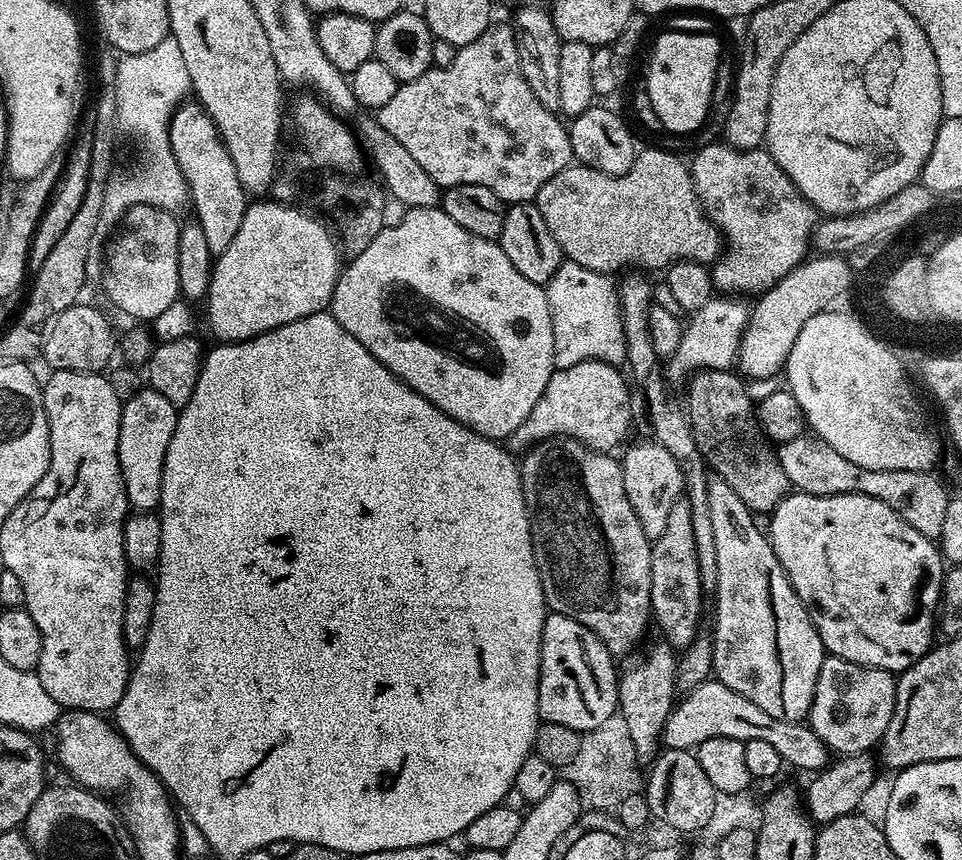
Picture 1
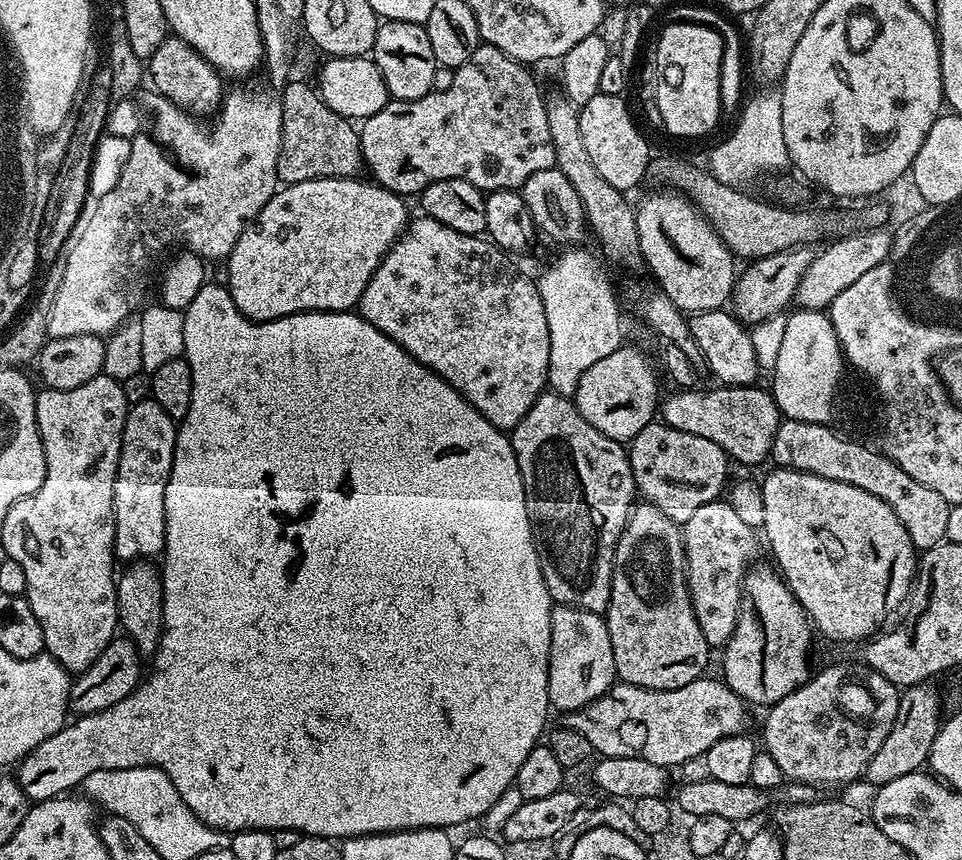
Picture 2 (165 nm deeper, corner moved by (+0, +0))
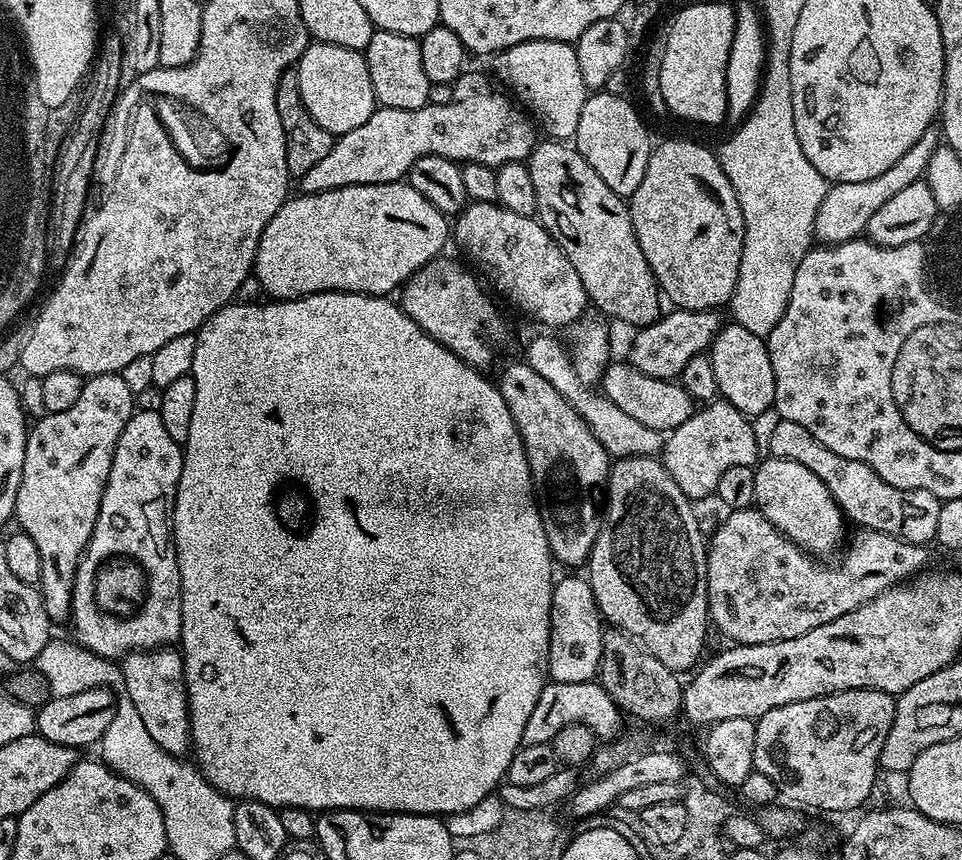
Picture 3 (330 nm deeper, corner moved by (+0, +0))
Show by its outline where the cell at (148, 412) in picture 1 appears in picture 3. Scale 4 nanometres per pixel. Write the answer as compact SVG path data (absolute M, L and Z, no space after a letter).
M133 411L114 446L110 474L102 494L98 518L73 578L70 623L75 643L94 655L119 661L130 652L143 652L179 641L182 630L180 575L170 521L176 491L184 469L184 450L170 438L159 412Z

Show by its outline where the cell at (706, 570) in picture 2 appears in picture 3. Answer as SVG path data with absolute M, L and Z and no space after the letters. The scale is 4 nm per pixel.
M755 507L738 509L729 511L728 517L721 522L716 528L716 533L711 533L710 543L707 545L708 550L708 614L711 623L724 636L729 636L732 644L765 644L766 642L782 642L786 638L798 638L802 634L806 634L810 630L814 630L814 626L826 626L826 622L834 622L834 618L842 618L842 614L846 614L850 610L862 607L866 602L878 595L879 592L887 592L889 588L915 577L917 574L923 573L929 567L928 551L929 549L922 544L907 544L905 540L899 540L897 536L890 534L882 534L881 532L869 532L867 530L857 531L857 536L853 538L852 545L850 543L843 549L844 561L841 564L828 564L832 562L817 562L808 553L800 549L793 540L789 540L775 528L767 518L760 513Z

